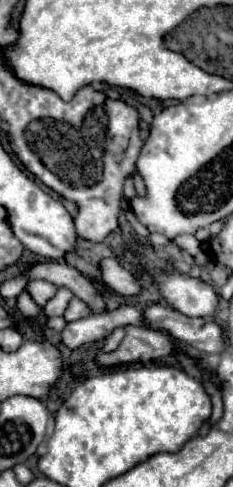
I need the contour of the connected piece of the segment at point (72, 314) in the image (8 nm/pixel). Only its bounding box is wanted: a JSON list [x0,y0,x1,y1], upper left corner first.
[65,297,85,321]

